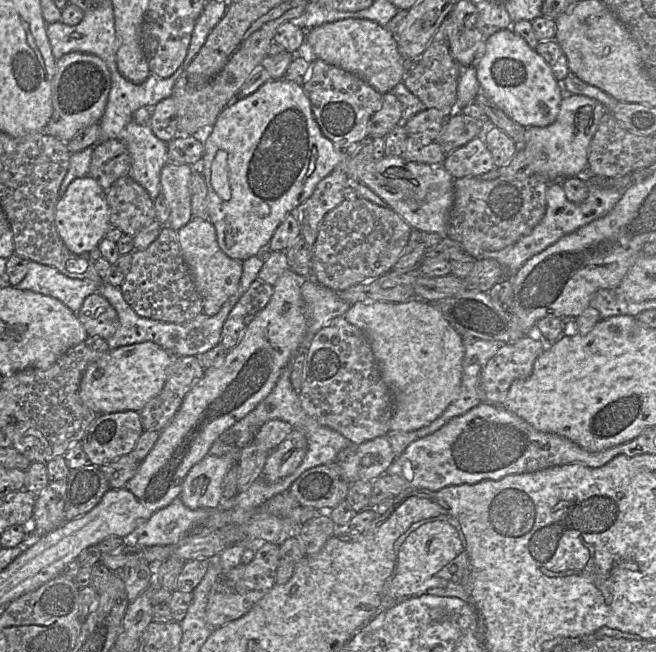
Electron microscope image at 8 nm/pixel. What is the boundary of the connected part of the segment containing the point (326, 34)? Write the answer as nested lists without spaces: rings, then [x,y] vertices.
[[[344,19],[306,31],[306,45],[313,58],[321,59],[359,77],[382,94],[404,81],[403,57],[393,35],[368,19]]]

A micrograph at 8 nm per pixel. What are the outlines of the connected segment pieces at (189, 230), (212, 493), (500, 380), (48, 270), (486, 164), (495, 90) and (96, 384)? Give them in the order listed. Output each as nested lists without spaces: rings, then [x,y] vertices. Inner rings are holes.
[[[192,218],[177,231],[177,236],[182,257],[201,296],[203,313],[213,316],[236,293],[242,274],[242,261],[228,257],[221,250],[215,228],[209,219]]]
[[[241,448],[221,457],[207,454],[187,473],[179,498],[191,510],[218,508],[223,499],[223,480],[229,468],[237,463]]]
[[[524,336],[515,342],[501,344],[498,351],[488,360],[480,373],[480,402],[502,405],[511,384],[516,380],[525,379],[531,375],[534,363],[543,351],[543,344],[529,336]]]
[[[29,261],[26,276],[15,287],[56,298],[76,315],[85,298],[98,292],[98,286],[90,279],[70,278],[53,266],[35,261]]]
[[[480,136],[446,155],[443,166],[455,179],[479,177],[495,168],[492,154]]]
[[[512,27],[486,39],[486,52],[477,66],[477,79],[491,101],[524,127],[545,127],[558,116],[563,98],[551,67]]]
[[[152,341],[134,343],[110,349],[89,364],[80,383],[82,403],[99,415],[138,411],[160,394],[175,357]]]

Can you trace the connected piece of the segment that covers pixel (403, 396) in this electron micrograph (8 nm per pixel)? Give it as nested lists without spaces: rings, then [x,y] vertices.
[[[422,300],[403,303],[357,302],[343,316],[367,336],[382,378],[393,398],[390,429],[408,432],[429,425],[456,399],[461,387],[465,347],[461,335],[434,305]]]

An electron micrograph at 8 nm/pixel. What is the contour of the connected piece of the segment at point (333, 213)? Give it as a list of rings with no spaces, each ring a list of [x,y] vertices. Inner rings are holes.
[[[344,200],[329,211],[320,223],[316,241],[311,248],[311,277],[321,286],[334,292],[374,280],[390,272],[408,244],[412,228],[389,207],[381,207],[369,200]]]

